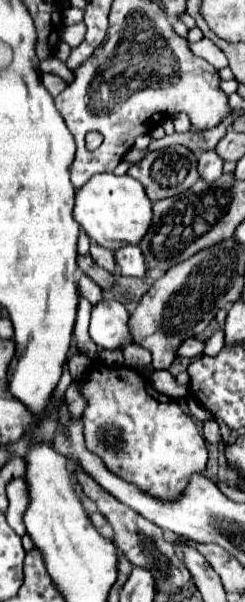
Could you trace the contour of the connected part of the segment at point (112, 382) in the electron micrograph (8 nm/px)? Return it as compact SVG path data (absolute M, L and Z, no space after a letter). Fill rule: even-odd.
M94 361L78 389L86 399L82 413L86 449L98 455L108 471L120 479L168 503L184 493L194 473L204 471L208 461L206 441L192 417L182 411L176 399L158 393L138 371Z

